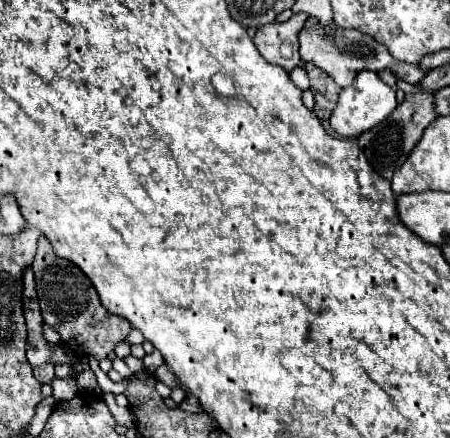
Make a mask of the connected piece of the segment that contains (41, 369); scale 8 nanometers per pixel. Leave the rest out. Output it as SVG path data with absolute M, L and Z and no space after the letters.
M46 362L42 366L33 367L33 374L36 376L36 380L40 380L42 384L50 384L52 378L55 378L54 362Z

